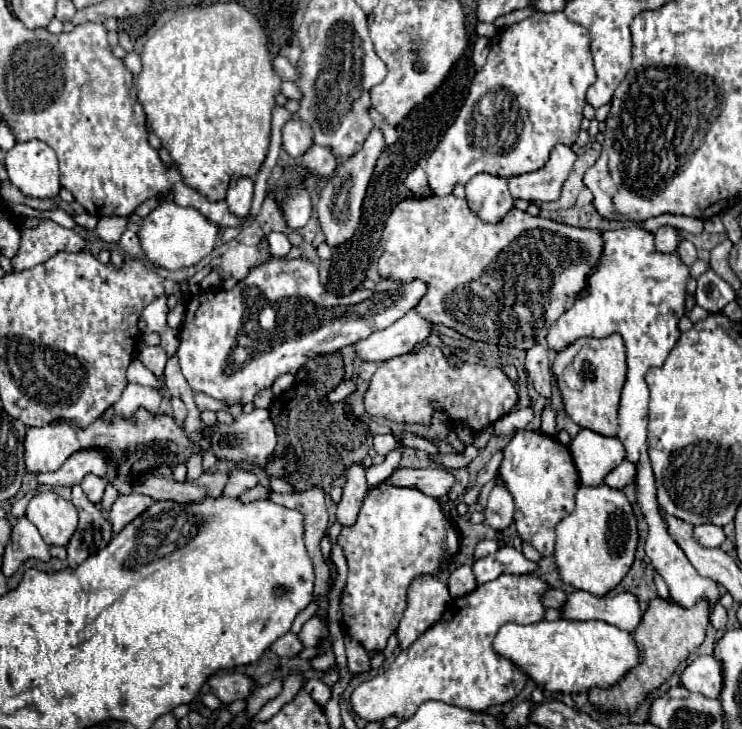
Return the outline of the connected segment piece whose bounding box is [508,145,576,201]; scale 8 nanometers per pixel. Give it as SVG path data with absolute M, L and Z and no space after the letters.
M556 145L542 169L508 179L512 197L524 201L556 201L560 197L562 183L572 171L574 161L576 153L570 147Z

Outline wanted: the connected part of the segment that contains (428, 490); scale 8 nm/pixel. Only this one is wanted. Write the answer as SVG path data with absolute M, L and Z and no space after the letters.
M396 469L390 477L394 485L400 487L418 487L422 493L432 495L436 499L444 497L450 493L450 489L456 483L456 477L448 469Z

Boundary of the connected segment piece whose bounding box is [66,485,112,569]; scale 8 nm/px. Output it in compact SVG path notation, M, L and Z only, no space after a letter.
M80 485L72 487L72 505L78 509L80 523L76 533L66 545L68 557L66 563L70 569L76 569L88 555L96 555L96 551L102 551L110 539L112 539L112 525L102 515L102 511L86 499Z

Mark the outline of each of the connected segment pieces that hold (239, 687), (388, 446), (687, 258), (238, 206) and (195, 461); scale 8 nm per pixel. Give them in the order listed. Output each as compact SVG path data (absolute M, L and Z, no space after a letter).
M222 673L222 675L212 675L206 683L210 685L212 693L214 693L223 704L246 699L248 693L250 693L252 687L254 687L252 679L248 679L248 677L242 675L242 673Z
M388 433L388 435L374 435L374 449L378 455L388 455L392 449L396 449L396 439Z
M682 241L680 245L678 245L678 251L676 251L678 255L680 255L680 259L690 267L694 261L696 261L696 249L694 249L694 245L690 243L690 241Z
M248 177L242 179L234 179L228 187L226 193L226 203L228 209L232 211L232 215L236 217L246 217L252 205L252 193L254 193L254 183Z
M192 455L190 461L186 463L186 467L188 467L186 479L192 483L192 479L196 479L196 475L202 475L202 461L200 461L200 455Z

